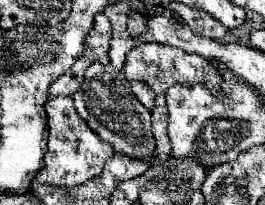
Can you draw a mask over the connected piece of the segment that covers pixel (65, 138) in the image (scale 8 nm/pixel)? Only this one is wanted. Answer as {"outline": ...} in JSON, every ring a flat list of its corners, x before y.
{"outline":[[50,97,46,105,46,117,48,117,48,151,44,155,44,169,40,169,36,181,56,187,76,187,100,175,104,163,114,155,114,149,110,143,102,141,96,133,92,133,88,125,84,125,84,119,74,109,72,97]]}

